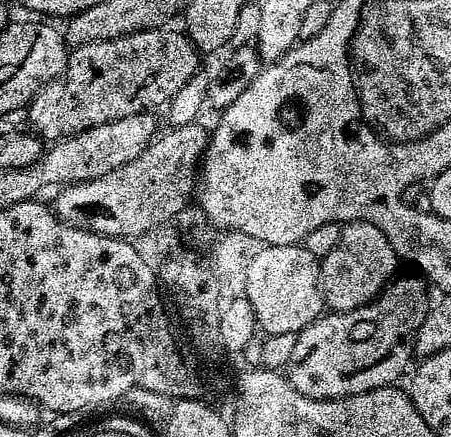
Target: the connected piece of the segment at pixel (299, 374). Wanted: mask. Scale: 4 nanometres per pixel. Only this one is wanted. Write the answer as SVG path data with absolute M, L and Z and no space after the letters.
M418 276L397 277L383 294L370 305L352 313L327 313L310 328L297 335L303 349L310 348L308 354L293 363L288 372L289 381L294 384L308 382L307 393L312 396L341 396L350 398L360 395L365 390L380 390L396 384L406 372L412 358L415 357L416 337L421 326L428 318L430 301L428 302L427 283Z

